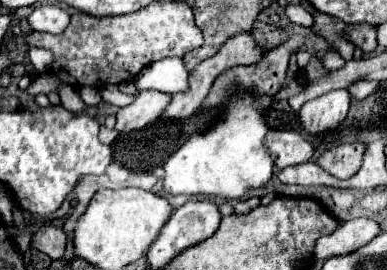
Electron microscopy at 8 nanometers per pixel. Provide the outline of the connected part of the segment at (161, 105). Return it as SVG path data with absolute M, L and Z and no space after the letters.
M155 90L137 92L135 102L131 102L129 106L125 106L117 112L115 128L119 132L141 130L147 124L155 122L165 112L169 102L171 102L171 96L163 94L163 92L155 92Z

